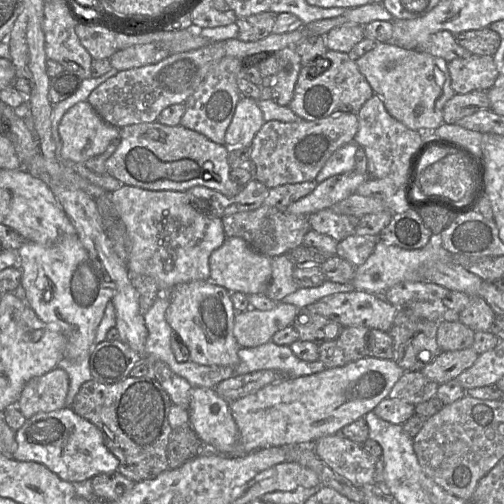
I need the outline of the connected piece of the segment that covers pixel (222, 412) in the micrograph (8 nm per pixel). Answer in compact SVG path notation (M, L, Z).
M191 388L191 398L187 410L190 427L205 445L213 446L220 455L241 457L247 454L241 447L239 430L232 417L229 403L220 398L214 388Z

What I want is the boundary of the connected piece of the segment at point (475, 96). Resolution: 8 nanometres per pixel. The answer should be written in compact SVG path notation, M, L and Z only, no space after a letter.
M487 91L456 93L443 107L443 123L457 124L460 119L481 110L490 110Z

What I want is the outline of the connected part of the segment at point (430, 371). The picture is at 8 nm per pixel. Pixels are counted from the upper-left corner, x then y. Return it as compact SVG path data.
M473 347L455 351L441 351L440 354L421 372L438 384L456 379L463 371L470 368L478 357Z

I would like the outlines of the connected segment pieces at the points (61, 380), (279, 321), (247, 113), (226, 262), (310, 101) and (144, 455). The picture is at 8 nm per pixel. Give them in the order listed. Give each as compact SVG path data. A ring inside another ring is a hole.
M61 368L32 378L23 388L17 406L26 419L40 412L51 412L66 406L69 375Z
M280 302L268 311L251 308L236 312L233 334L240 348L263 345L271 341L277 331L292 325L298 311L293 304Z
M241 97L226 130L224 146L228 150L249 147L264 123L257 100Z
M226 237L221 247L214 250L209 258L210 281L231 292L246 295L265 295L271 280L271 258L253 250L239 237Z
M328 50L324 56L314 60L314 64L301 68L288 107L302 120L314 121L330 116L339 106L358 113L363 104L373 95L371 86L348 53Z
M150 373L142 377L128 376L113 384L89 380L81 385L70 407L101 431L105 446L119 461L117 472L139 482L154 479L169 469L167 445L172 431L168 421L171 405L169 395Z

